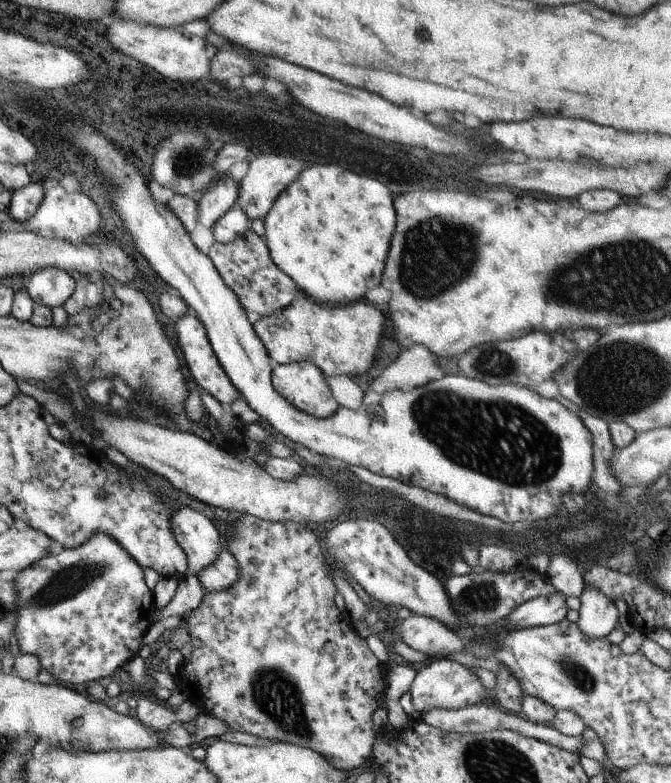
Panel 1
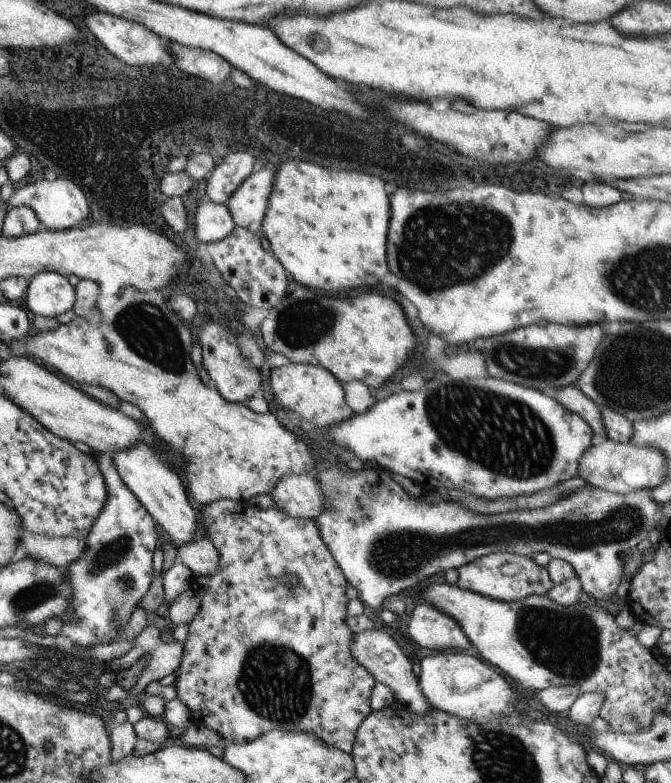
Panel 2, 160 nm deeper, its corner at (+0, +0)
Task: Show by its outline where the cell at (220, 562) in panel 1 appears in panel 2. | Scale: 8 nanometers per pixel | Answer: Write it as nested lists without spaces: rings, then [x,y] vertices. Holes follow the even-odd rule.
[[[197,538],[193,544],[177,549],[177,561],[189,568],[195,576],[211,576],[217,572],[219,564],[219,552],[215,546],[206,538]]]

